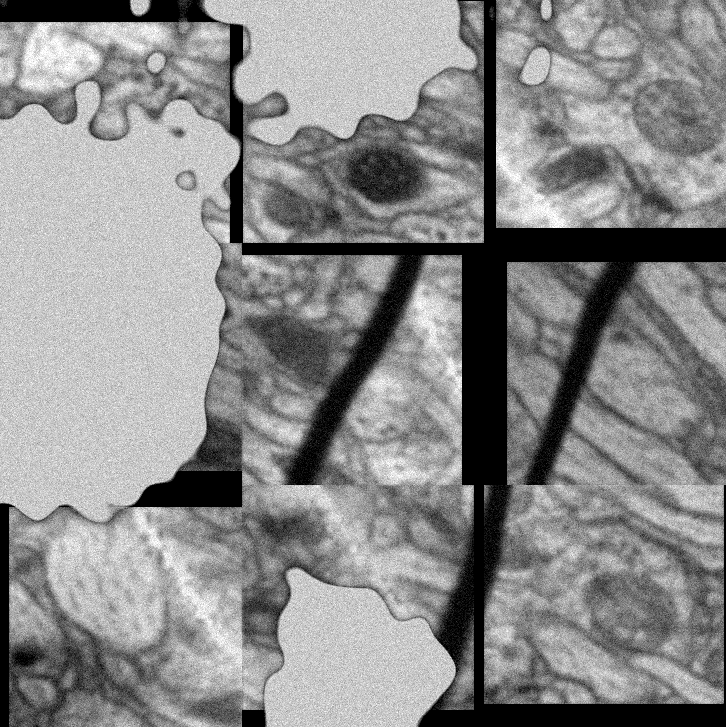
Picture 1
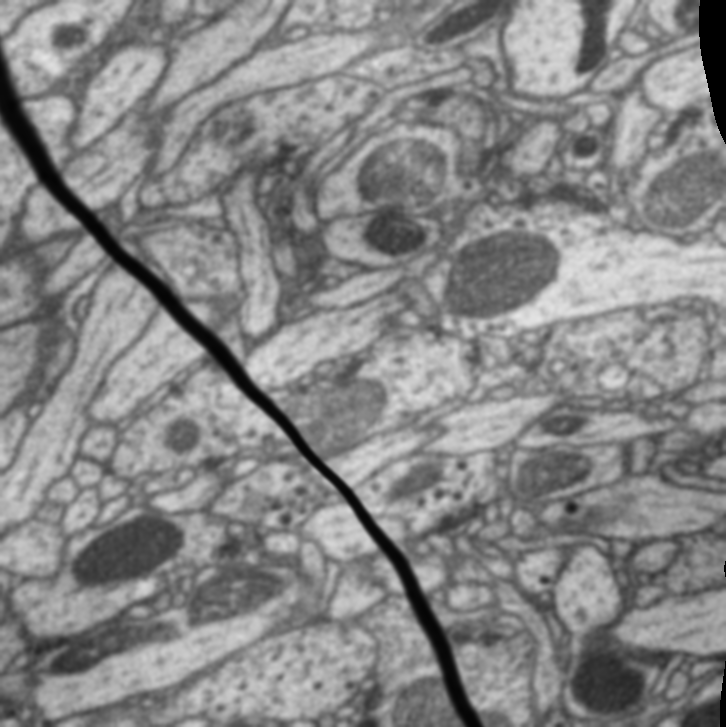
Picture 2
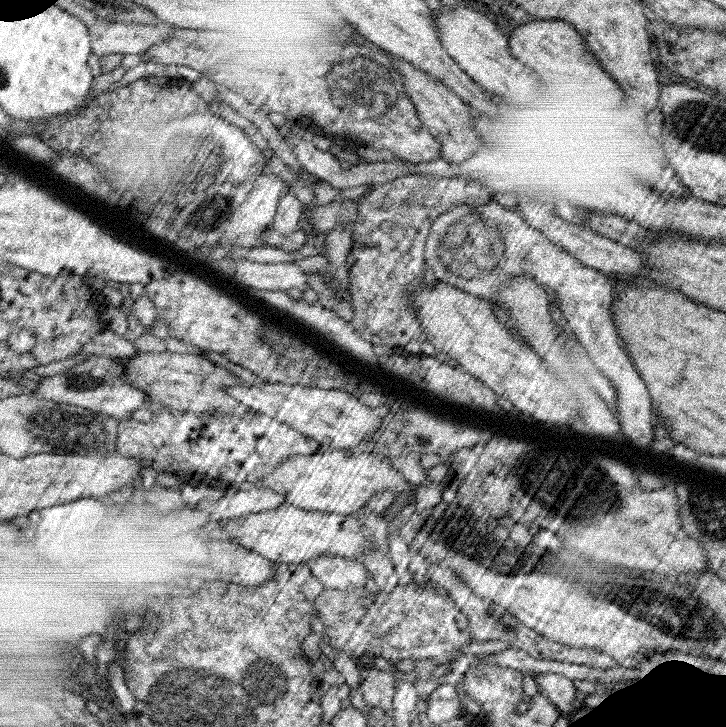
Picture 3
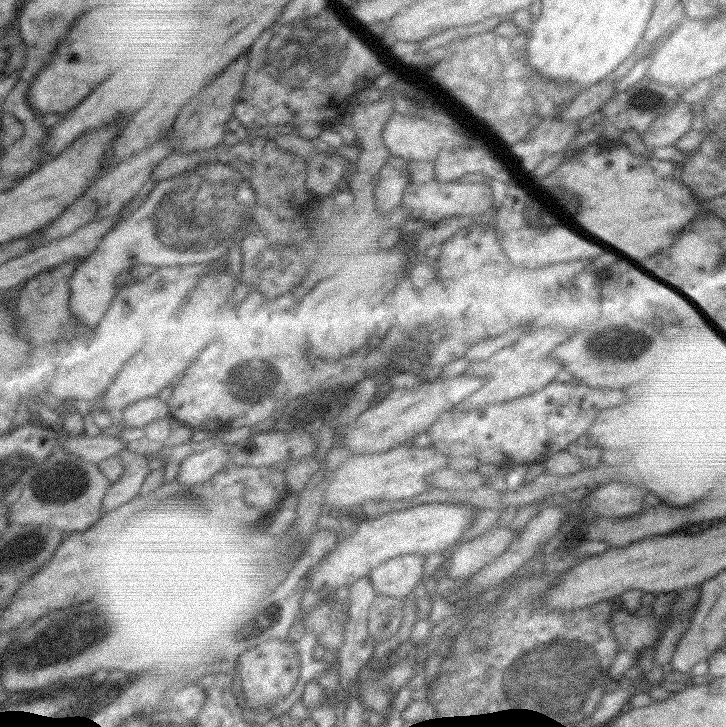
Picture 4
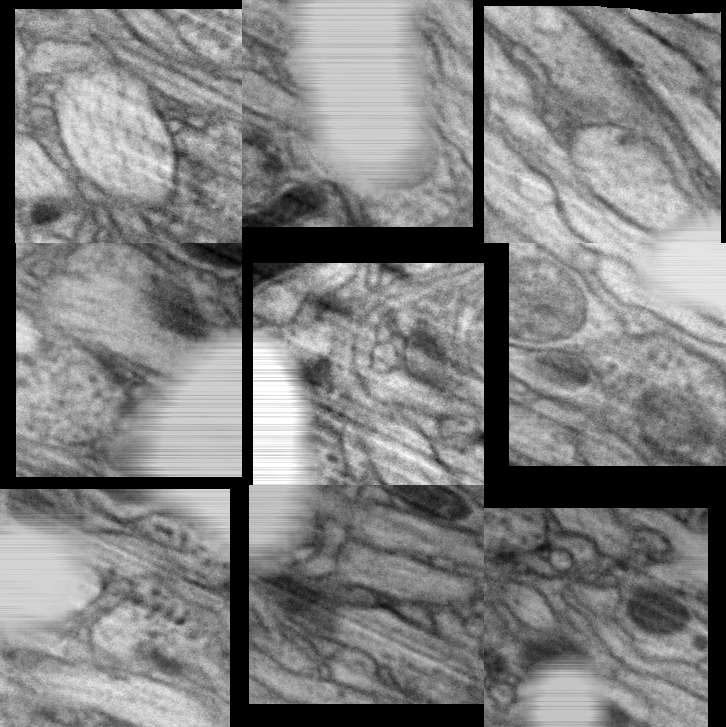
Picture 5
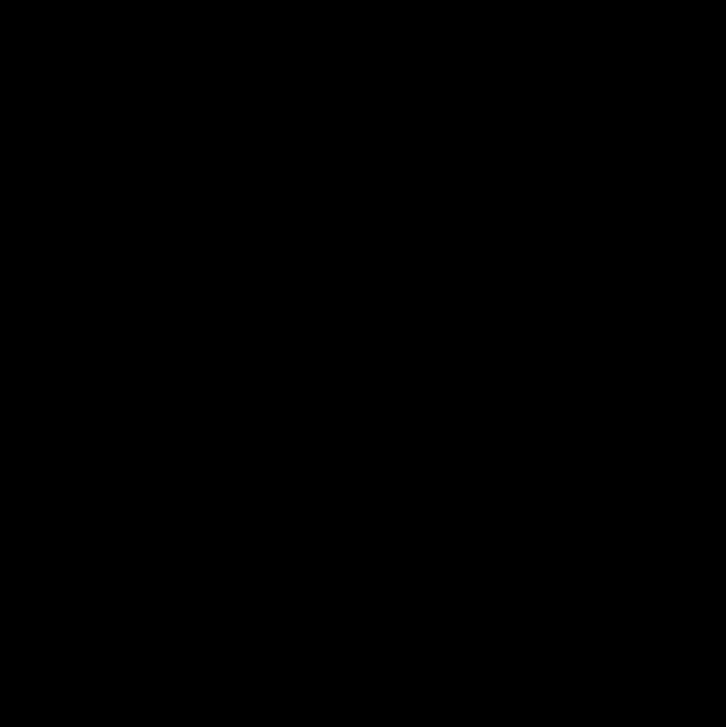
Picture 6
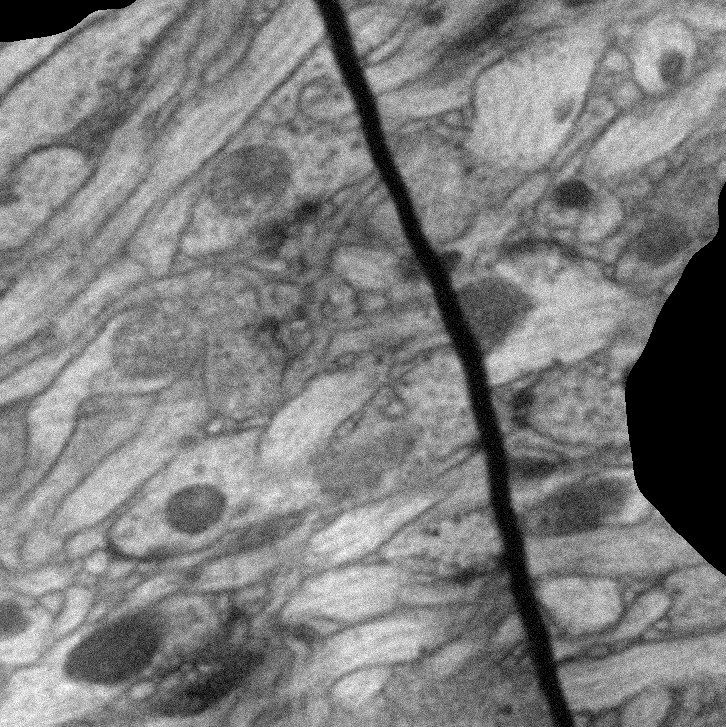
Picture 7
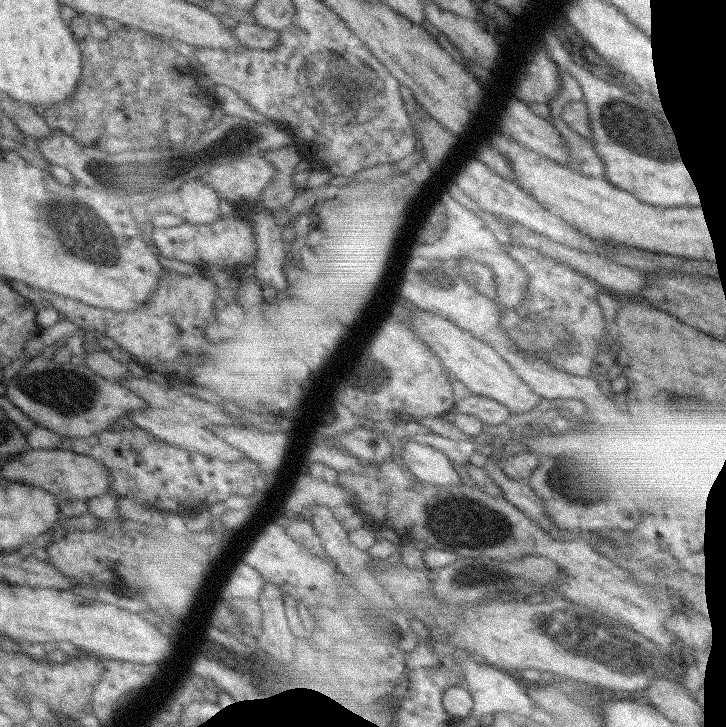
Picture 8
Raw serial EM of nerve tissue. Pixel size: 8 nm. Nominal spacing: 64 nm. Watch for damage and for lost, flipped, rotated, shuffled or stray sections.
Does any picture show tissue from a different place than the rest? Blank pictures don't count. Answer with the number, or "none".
none

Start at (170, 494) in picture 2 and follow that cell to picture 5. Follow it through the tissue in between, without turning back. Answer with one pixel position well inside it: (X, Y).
(523, 601)

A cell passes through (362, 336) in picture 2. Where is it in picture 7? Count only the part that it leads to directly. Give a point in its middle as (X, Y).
(302, 424)

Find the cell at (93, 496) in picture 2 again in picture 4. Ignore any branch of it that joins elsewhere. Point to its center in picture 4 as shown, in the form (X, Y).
(136, 469)

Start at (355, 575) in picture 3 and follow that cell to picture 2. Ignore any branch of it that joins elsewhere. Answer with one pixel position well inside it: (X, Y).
(356, 597)

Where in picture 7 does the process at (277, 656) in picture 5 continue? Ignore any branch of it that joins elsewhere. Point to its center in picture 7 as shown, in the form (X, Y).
(454, 657)

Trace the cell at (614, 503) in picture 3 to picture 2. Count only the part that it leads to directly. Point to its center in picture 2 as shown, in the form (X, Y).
(105, 570)

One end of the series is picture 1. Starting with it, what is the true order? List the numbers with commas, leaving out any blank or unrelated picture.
1, 5, 8, 4, 7, 3, 2

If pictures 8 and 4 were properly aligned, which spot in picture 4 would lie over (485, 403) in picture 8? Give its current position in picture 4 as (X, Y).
(142, 409)

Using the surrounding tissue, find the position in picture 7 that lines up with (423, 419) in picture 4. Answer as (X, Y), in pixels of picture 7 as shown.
(374, 539)

